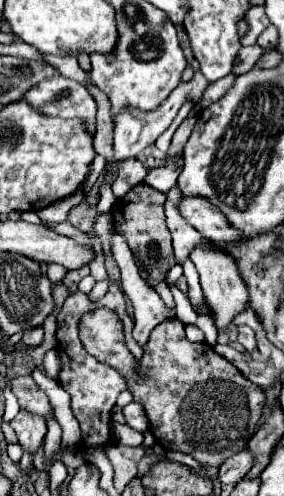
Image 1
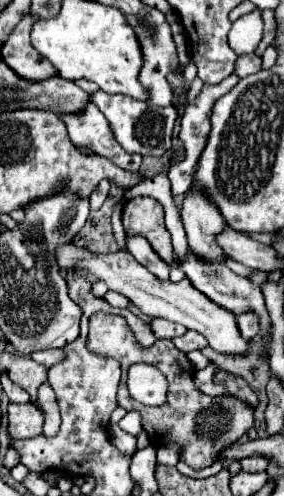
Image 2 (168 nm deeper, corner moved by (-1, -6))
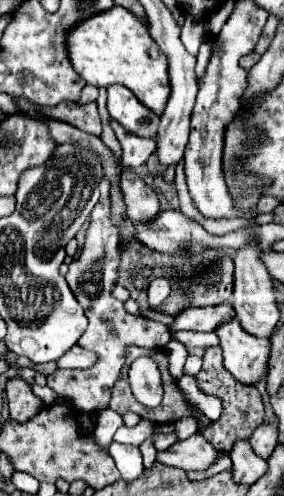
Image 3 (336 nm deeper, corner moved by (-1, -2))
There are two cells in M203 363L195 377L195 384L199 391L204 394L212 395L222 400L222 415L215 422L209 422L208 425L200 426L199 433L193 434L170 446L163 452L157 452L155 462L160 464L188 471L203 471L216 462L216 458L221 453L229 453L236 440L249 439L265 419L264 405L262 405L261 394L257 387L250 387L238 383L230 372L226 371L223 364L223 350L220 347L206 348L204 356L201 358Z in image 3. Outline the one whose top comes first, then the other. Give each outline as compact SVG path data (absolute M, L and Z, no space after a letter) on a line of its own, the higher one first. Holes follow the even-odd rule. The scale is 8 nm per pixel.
M220 347L206 348L201 359L203 363L200 372L195 377L195 384L204 394L222 400L222 415L215 422L210 421L208 425L200 426L199 435L208 440L220 453L229 453L236 440L249 439L254 429L265 419L262 397L257 387L238 383L234 376L226 371L223 364L223 350Z
M199 433L193 434L170 446L163 452L157 452L155 462L160 464L188 471L203 471L216 462L221 454L208 440L203 439Z

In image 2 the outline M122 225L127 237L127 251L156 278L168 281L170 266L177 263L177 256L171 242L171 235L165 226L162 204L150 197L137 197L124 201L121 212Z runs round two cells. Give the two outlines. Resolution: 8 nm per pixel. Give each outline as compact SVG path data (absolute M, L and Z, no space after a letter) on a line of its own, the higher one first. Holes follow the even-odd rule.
M150 197L131 198L124 201L121 214L127 236L143 237L165 264L171 266L177 263L171 235L165 226L165 213L158 200Z
M127 236L127 251L144 266L149 272L154 274L156 278L168 281L170 276L170 265L165 264L162 258L152 250L147 240L139 236Z

